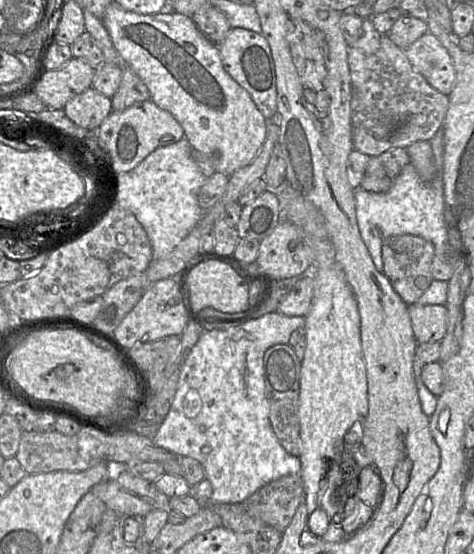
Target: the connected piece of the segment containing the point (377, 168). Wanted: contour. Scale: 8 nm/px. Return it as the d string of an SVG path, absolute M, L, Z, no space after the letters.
M394 148L381 155L370 156L361 187L367 191L385 193L409 163L410 157L406 148Z

